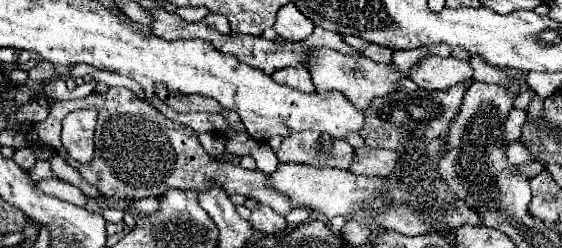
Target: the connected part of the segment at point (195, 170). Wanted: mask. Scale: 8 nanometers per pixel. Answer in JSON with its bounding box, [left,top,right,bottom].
[34,88,308,216]

